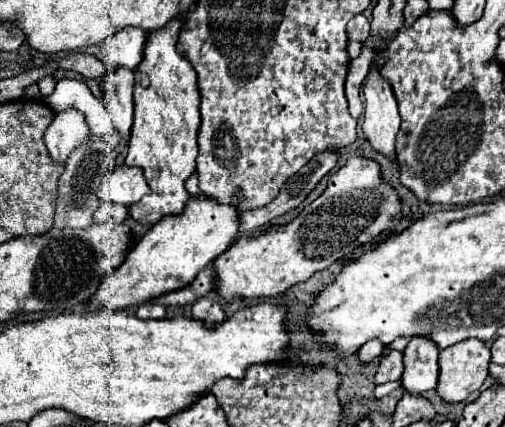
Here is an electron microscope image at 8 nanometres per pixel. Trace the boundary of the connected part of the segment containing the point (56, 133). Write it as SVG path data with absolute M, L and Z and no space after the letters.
M65 110L55 116L51 126L45 132L45 144L47 150L57 164L65 164L73 150L77 150L81 144L89 142L91 132L85 124L85 118L77 110Z

